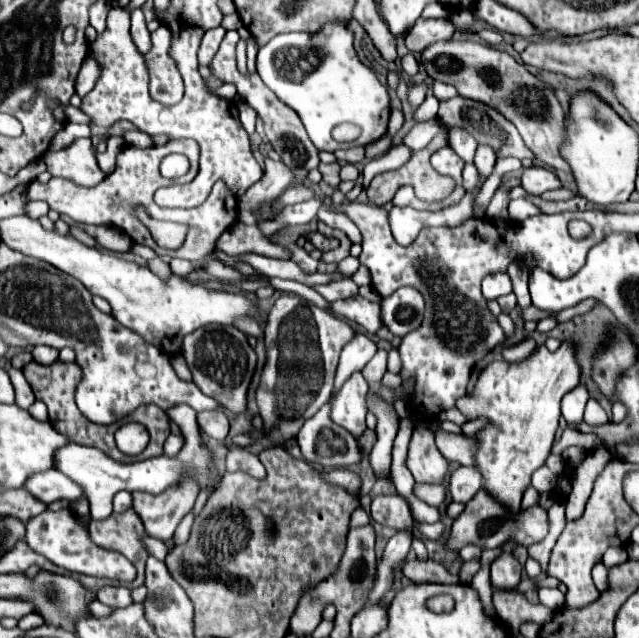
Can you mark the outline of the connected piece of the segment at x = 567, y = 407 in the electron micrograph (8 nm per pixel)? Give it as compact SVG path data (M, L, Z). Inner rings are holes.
M580 384L578 388L570 390L564 398L562 398L562 416L566 418L568 424L580 422L582 414L584 414L584 406L588 402L588 390Z

